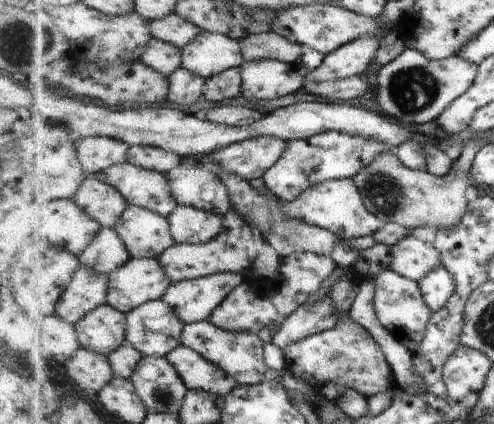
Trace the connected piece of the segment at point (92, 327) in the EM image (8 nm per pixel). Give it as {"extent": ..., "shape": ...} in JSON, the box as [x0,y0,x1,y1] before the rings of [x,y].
{"extent":[76,304,129,357],"shape":[[[107,304],[90,312],[76,327],[83,347],[109,357],[127,344],[129,325],[127,313]]]}

